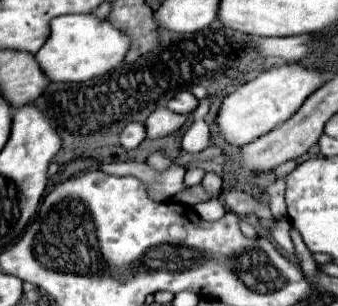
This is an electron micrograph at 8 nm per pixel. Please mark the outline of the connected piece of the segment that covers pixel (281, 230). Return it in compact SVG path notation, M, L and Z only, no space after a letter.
M277 220L277 226L275 226L275 230L271 232L271 236L275 238L275 242L287 252L287 254L291 254L291 256L295 256L297 258L297 254L295 254L295 248L293 248L293 242L291 242L291 236L289 236L289 220Z

